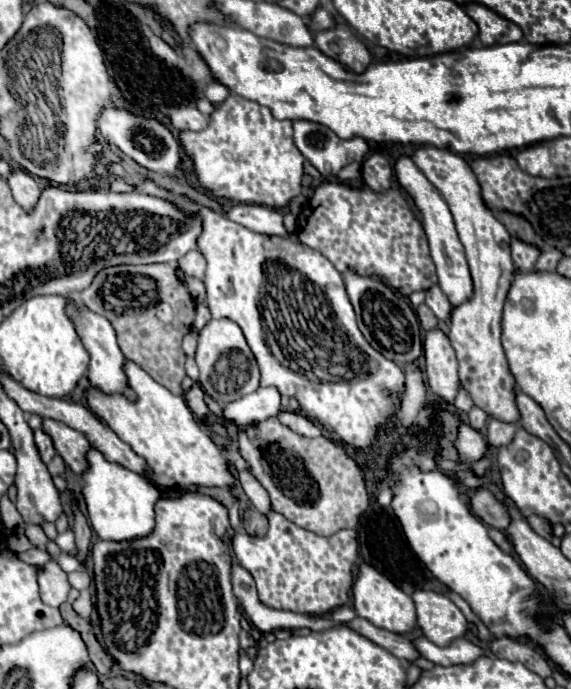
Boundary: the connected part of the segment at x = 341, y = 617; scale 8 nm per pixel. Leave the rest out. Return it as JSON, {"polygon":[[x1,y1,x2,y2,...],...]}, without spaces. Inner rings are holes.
{"polygon":[[340,606,340,608,336,608,336,610,330,612,330,618,336,620,336,622,348,622,348,620,352,620,354,616,356,616,354,610,348,608,348,606]]}

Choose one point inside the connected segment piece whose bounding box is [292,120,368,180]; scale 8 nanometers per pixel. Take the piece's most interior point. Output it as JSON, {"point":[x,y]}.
{"point":[318,144]}

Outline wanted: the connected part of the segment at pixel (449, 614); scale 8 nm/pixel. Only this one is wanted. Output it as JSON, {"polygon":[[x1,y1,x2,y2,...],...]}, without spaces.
{"polygon":[[416,590,412,600,416,604,418,628,430,642,444,646,464,636,468,622,452,600,432,590]]}

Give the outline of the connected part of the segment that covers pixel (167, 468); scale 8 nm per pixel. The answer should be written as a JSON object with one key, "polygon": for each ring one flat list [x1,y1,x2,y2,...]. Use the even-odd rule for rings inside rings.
{"polygon":[[124,362,124,374,128,388,136,394,136,400,128,400,124,394,106,394,94,386,86,390,88,408,106,422,120,440,124,440,138,456,142,456,150,470,152,482,162,488,188,488,188,486,232,486,234,478,228,472,228,462,210,436,196,424,184,398,174,396,160,386,148,372,136,362]]}

